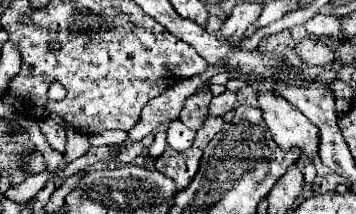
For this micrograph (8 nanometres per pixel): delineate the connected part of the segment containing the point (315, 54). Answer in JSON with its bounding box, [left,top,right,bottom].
[294,37,336,67]

